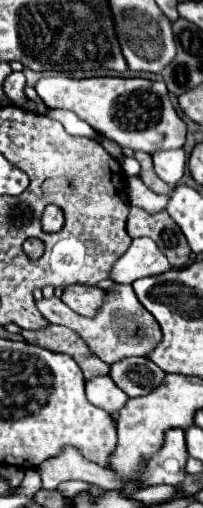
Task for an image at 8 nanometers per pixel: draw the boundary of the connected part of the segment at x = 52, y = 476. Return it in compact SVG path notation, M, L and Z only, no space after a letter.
M65 448L61 456L43 462L37 470L45 490L55 490L61 482L67 480L85 480L99 486L101 490L123 490L123 476L87 462L75 448Z

